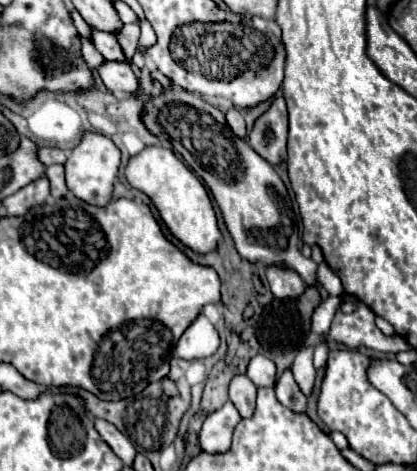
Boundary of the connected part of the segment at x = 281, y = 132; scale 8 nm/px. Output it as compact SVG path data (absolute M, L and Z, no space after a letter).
M275 96L271 106L255 120L247 142L271 166L287 158L287 108L283 96Z

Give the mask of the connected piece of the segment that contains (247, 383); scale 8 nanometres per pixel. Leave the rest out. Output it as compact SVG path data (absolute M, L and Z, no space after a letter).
M245 374L233 376L229 384L229 400L235 404L243 418L251 416L251 412L255 410L255 392L257 392L255 384Z

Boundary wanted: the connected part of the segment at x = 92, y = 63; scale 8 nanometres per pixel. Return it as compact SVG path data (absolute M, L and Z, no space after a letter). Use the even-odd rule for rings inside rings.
M81 38L81 54L89 68L97 68L103 62L103 56L99 56L99 52L95 52L95 46L91 44L89 38Z

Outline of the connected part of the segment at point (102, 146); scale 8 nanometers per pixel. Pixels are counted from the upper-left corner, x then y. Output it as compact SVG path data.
M85 132L81 142L71 150L67 162L65 162L65 180L67 180L67 188L81 200L85 200L87 204L95 204L95 206L105 206L111 200L111 192L113 192L113 182L117 176L121 164L121 152L119 148L113 144L111 138L97 134L97 132Z

